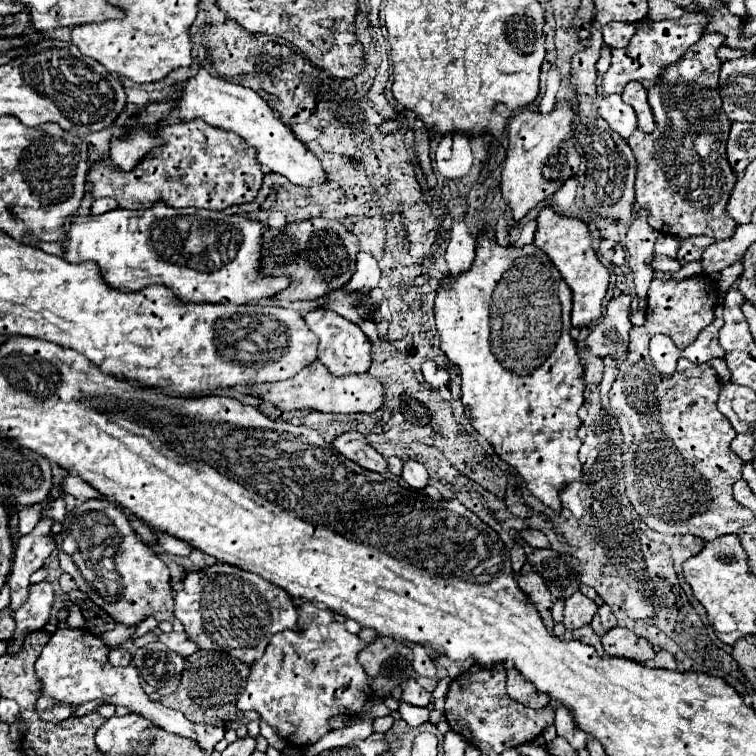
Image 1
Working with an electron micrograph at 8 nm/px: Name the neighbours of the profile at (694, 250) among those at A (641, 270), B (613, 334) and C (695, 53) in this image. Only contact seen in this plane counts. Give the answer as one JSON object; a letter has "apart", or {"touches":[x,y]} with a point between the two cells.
{"A":"apart","B":"apart","C":{"touches":[699,235]}}

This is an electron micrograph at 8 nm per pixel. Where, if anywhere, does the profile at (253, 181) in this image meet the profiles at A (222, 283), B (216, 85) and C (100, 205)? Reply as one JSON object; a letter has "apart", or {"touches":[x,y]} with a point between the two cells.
{"A":{"touches":[171,206]},"B":{"touches":[228,131]},"C":{"touches":[109,197]}}

